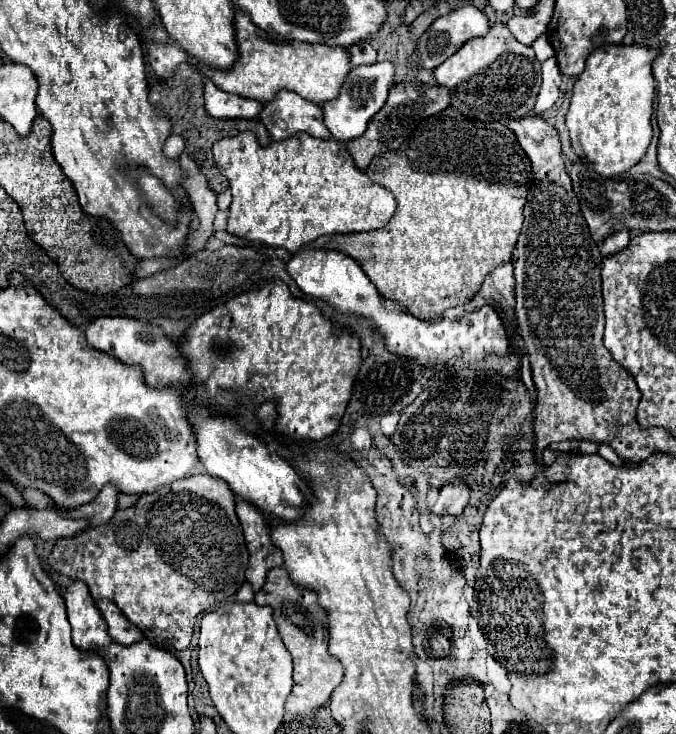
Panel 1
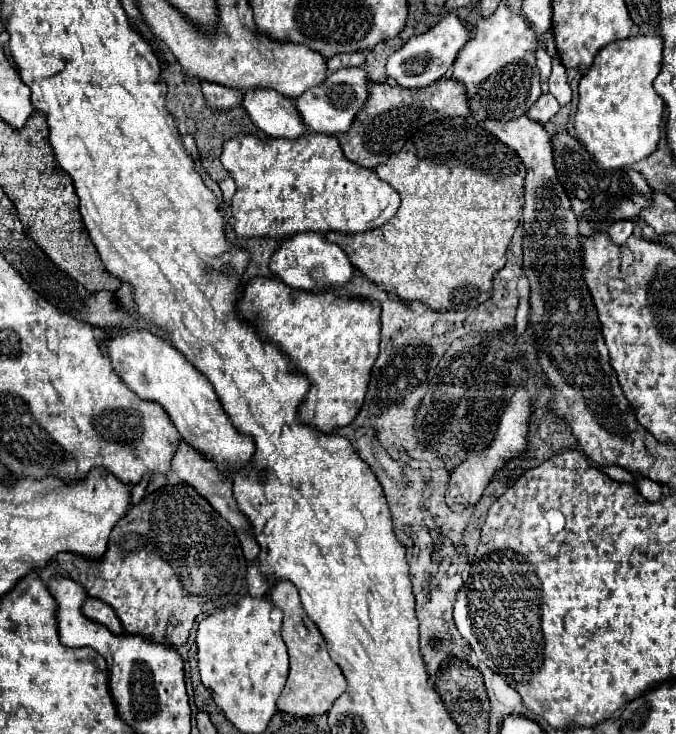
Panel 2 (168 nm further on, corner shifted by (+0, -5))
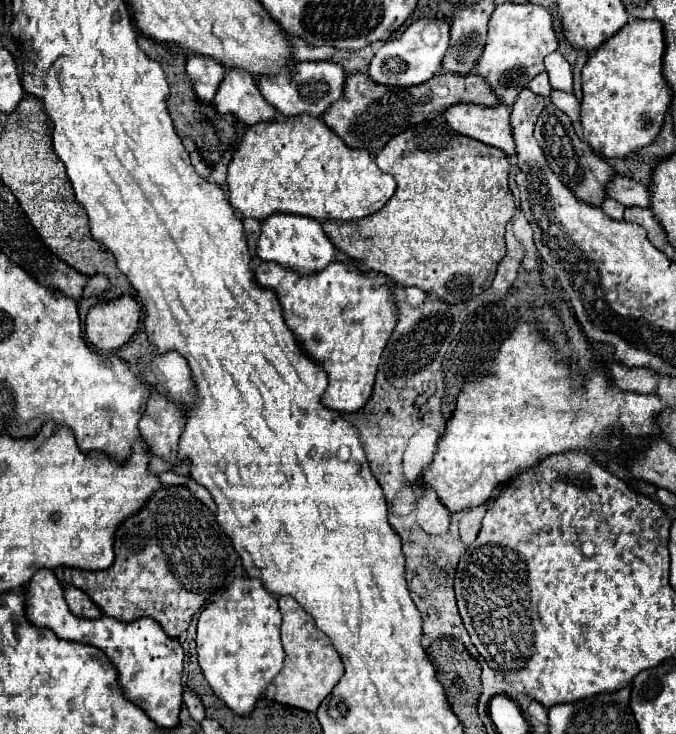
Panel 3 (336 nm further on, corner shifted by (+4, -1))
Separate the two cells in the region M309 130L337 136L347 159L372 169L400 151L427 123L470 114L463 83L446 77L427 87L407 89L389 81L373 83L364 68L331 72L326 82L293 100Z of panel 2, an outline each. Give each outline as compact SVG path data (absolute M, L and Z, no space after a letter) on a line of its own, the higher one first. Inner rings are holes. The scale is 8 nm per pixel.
M360 67L345 68L331 72L326 82L308 90L307 94L301 95L298 100L293 100L293 103L309 130L316 134L337 136L352 130L356 116L367 106L370 95L371 80L366 70Z
M443 77L427 87L414 89L400 87L389 81L371 82L371 95L367 106L356 116L352 130L347 134L337 135L337 139L347 159L356 165L374 170L380 163L385 163L390 155L400 151L413 134L427 123L445 118L466 117L469 114L464 85L452 78Z

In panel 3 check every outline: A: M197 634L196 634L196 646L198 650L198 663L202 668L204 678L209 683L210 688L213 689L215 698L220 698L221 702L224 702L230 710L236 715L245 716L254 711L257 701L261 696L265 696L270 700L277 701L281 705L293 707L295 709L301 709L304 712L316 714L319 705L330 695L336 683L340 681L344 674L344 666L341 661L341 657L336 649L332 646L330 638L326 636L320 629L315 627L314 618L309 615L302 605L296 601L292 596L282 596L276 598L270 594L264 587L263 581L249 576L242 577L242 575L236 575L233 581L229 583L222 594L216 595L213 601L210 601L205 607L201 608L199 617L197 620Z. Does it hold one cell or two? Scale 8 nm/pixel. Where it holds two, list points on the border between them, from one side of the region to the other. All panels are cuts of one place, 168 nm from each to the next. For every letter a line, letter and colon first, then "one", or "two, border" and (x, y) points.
A: two, border (277, 598), (282, 617), (280, 641), (284, 658), (281, 668), (264, 688), (264, 694)

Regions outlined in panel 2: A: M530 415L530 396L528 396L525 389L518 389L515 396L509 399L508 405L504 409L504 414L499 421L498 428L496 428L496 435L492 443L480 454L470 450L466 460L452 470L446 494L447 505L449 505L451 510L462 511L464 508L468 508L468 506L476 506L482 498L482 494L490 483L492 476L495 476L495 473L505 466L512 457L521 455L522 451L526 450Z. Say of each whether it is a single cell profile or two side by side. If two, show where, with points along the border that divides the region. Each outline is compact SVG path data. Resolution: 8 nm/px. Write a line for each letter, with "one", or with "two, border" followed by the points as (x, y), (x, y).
A: one

